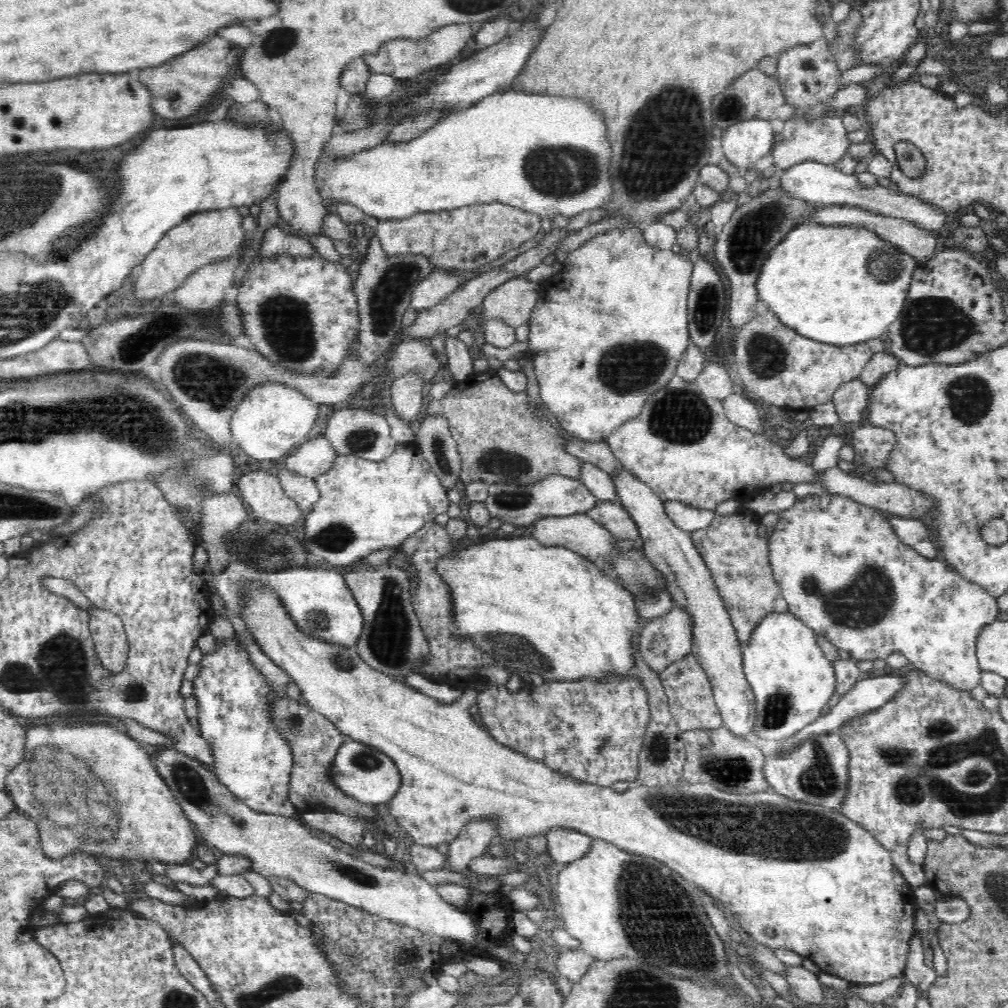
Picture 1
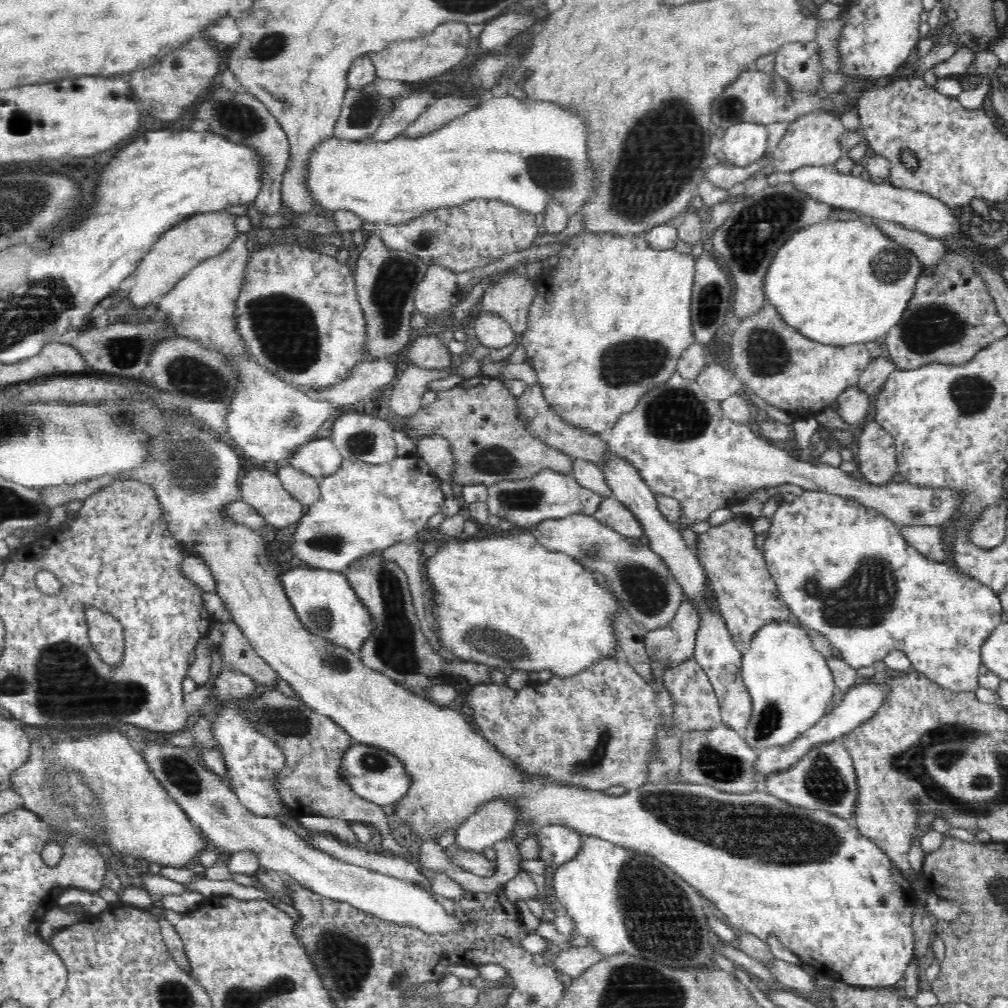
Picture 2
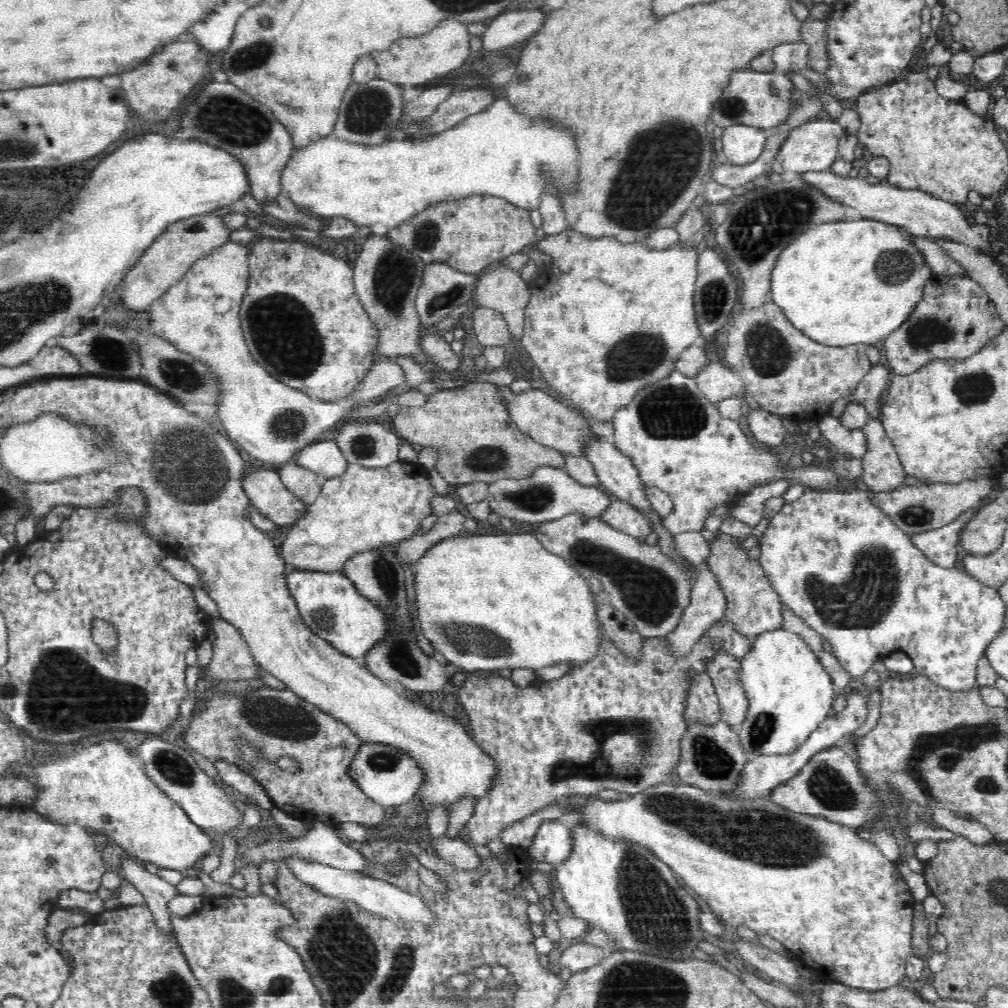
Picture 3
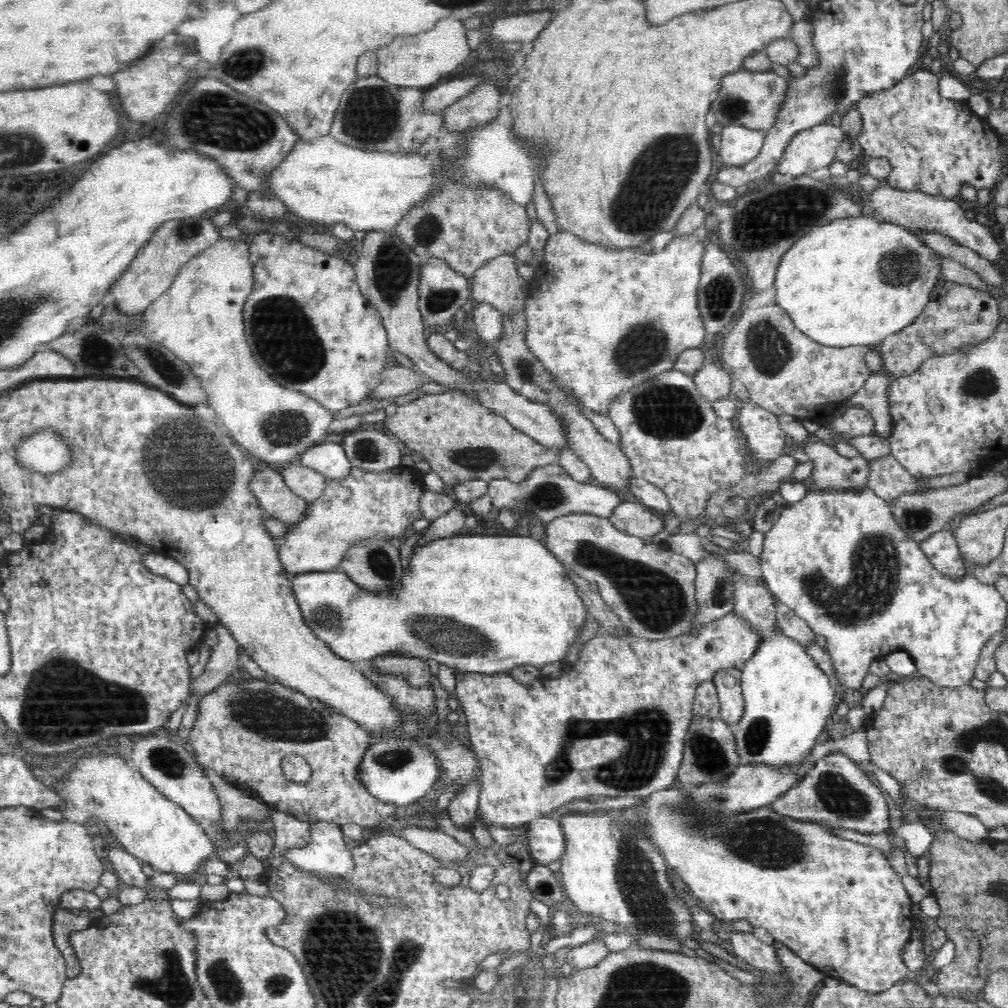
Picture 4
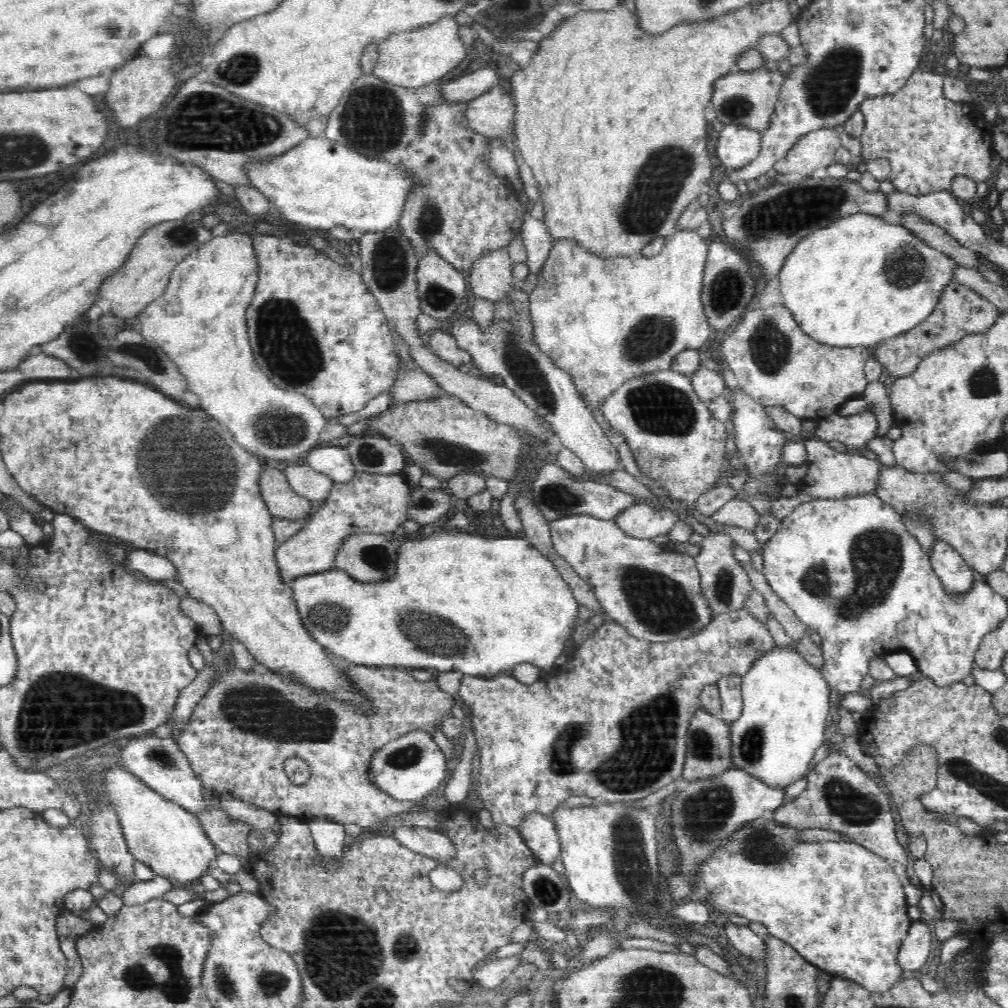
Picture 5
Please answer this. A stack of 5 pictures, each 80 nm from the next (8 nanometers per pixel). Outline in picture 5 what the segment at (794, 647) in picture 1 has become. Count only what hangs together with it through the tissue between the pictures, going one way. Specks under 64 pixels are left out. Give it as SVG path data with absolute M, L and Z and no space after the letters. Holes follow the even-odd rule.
M777 648L776 651L755 662L742 678L742 714L730 724L731 767L750 774L767 788L785 790L796 782L812 761L816 750L824 744L826 718L830 713L834 693L819 673L794 648Z

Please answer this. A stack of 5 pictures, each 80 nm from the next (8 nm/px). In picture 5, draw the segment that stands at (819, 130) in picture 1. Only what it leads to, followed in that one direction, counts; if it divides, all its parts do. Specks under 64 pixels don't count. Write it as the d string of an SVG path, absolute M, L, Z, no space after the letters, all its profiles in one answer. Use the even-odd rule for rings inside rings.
M823 128L810 132L798 140L790 152L775 165L779 174L798 173L815 176L836 163L836 152L841 148L841 140L836 129Z

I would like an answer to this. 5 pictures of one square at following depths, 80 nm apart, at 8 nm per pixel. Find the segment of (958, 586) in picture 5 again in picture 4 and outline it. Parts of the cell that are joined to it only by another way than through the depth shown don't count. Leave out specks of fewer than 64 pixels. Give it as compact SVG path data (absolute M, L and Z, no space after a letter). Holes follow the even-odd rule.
M939 530L919 545L939 573L952 579L961 579L968 574L958 543L950 530Z

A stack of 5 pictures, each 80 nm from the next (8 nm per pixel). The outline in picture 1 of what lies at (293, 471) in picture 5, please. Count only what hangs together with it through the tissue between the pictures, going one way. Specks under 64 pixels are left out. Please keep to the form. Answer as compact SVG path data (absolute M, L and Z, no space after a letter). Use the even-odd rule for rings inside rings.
M280 470L276 474L285 490L285 493L297 501L304 512L309 512L319 499L319 488L313 478L300 476L289 470Z

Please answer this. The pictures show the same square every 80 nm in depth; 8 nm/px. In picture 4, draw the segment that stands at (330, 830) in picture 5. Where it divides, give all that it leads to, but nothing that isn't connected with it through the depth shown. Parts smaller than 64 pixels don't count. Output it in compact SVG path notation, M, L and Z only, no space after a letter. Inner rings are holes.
M334 822L311 823L310 844L294 856L296 862L289 862L308 872L342 875L354 868L350 851L342 839L341 825Z

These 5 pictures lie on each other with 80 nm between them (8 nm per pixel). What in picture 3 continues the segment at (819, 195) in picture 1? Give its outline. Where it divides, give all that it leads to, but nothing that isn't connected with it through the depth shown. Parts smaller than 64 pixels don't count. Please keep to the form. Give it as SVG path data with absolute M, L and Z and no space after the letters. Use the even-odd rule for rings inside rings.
M830 170L804 172L801 175L803 180L817 187L833 200L838 200L838 202L849 206L849 210L853 211L850 218L854 220L866 217L901 227L912 236L952 239L962 244L976 246L980 250L986 250L984 253L988 256L992 250L990 230L982 218L978 226L976 226L976 222L968 224L964 220L962 212L958 210L958 206L954 206L954 203L951 202L944 202L927 192L918 189L903 189L888 183L870 184L866 182L863 175L859 178L842 178Z

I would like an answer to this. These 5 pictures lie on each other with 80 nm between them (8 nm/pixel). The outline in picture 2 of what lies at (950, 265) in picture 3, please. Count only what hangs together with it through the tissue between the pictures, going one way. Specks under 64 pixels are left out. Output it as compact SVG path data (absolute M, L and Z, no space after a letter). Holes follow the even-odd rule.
M875 219L875 224L885 233L886 236L892 237L898 244L910 249L914 256L921 260L925 266L936 266L938 261L948 253L942 243L942 239L928 236L914 229L906 229L902 224L886 222L886 220Z

